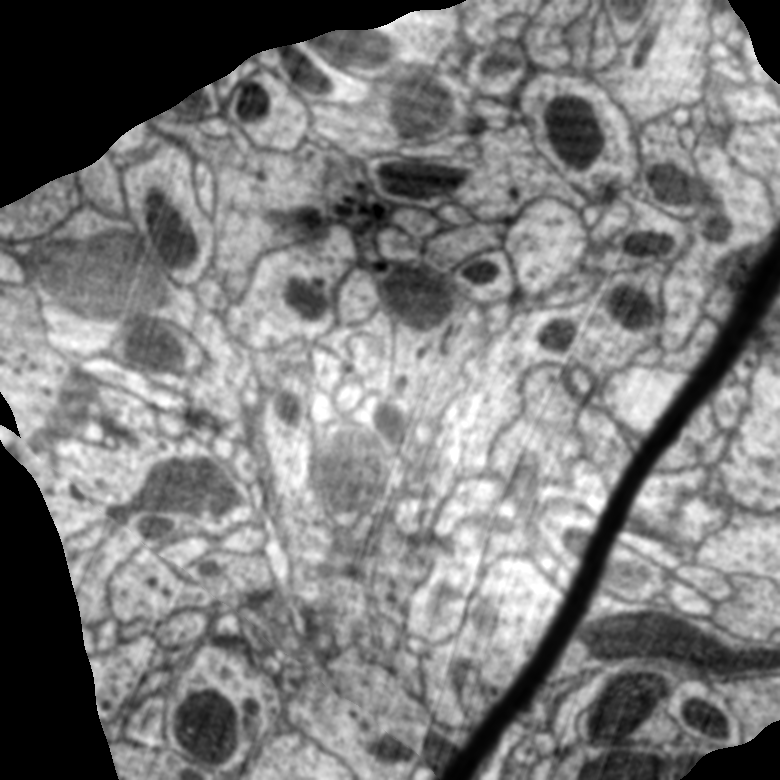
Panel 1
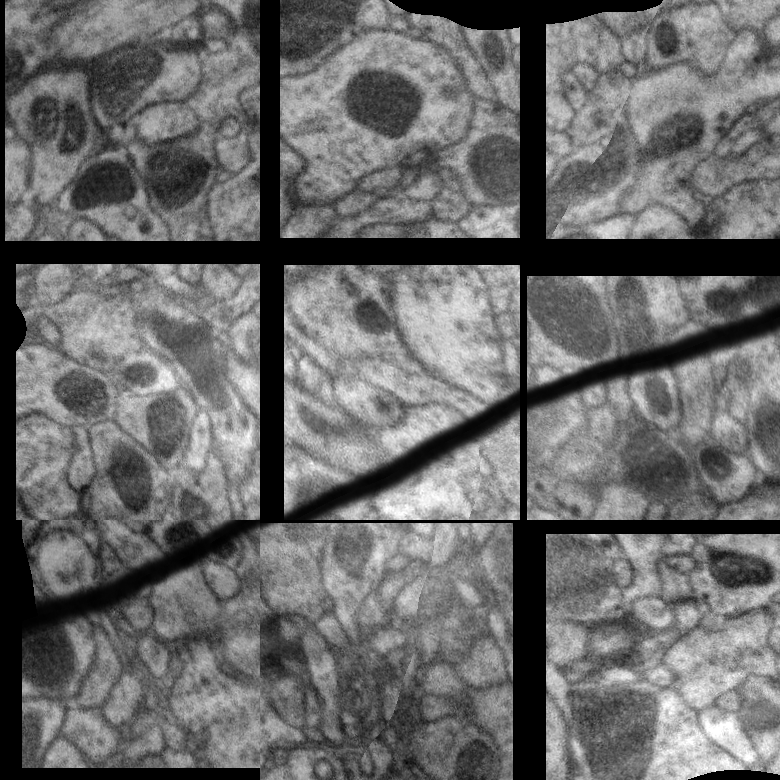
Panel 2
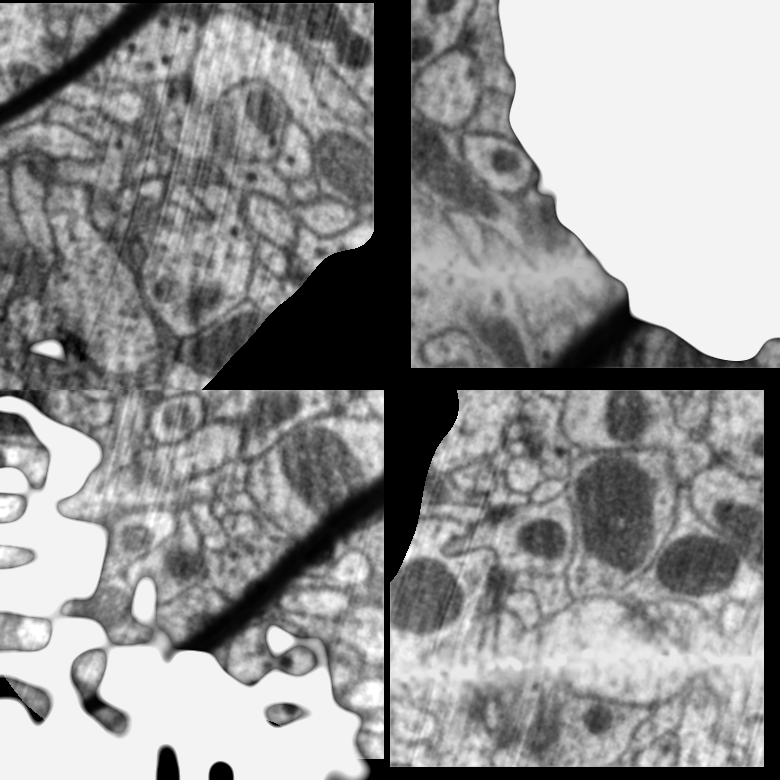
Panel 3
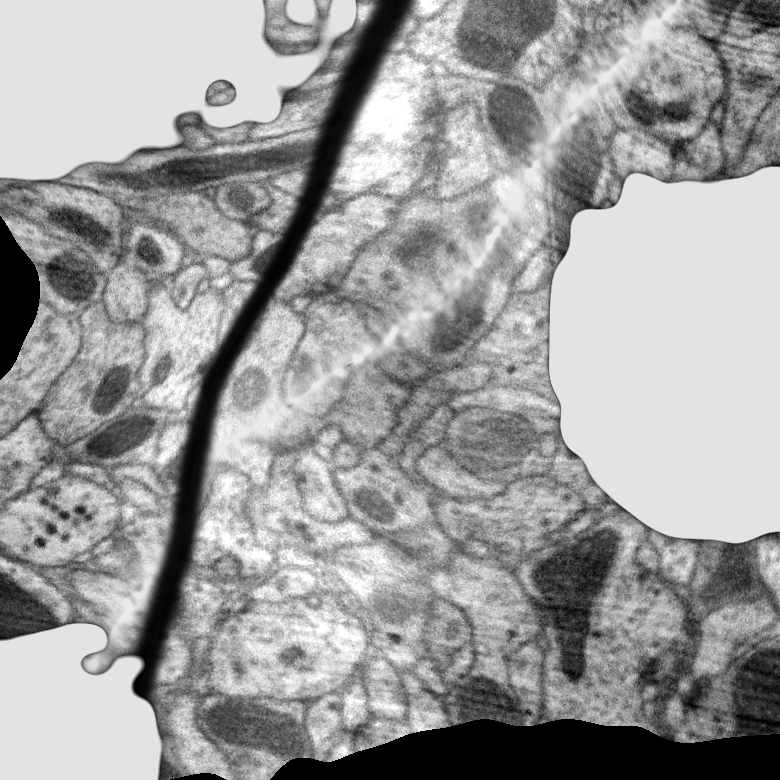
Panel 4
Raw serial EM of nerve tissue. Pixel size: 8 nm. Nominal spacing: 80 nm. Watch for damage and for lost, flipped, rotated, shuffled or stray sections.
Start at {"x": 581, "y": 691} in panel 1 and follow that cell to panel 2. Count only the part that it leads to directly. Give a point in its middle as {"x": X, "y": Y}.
{"x": 201, "y": 441}

